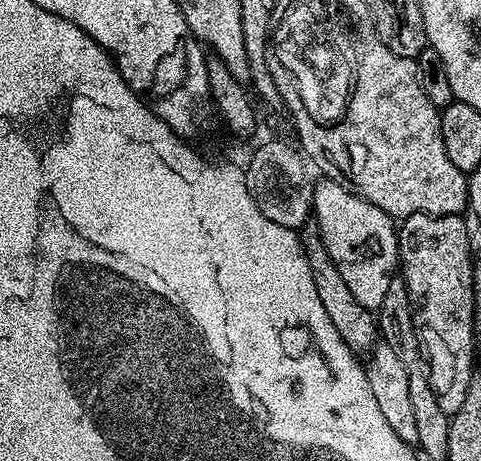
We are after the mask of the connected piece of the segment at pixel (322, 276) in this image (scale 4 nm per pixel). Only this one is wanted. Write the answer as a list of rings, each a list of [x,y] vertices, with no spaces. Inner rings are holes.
[[[316,221],[306,222],[299,231],[299,237],[301,247],[305,249],[307,264],[311,264],[311,277],[315,279],[315,296],[319,296],[324,310],[327,311],[327,316],[331,319],[331,324],[335,324],[335,332],[339,332],[339,336],[343,336],[345,343],[354,352],[372,350],[379,338],[374,311],[363,308],[363,304],[359,304],[359,300],[355,300],[351,288],[347,288],[347,283],[343,281],[343,276],[339,273],[335,260],[331,260],[331,256],[323,244],[321,231],[318,230]]]

